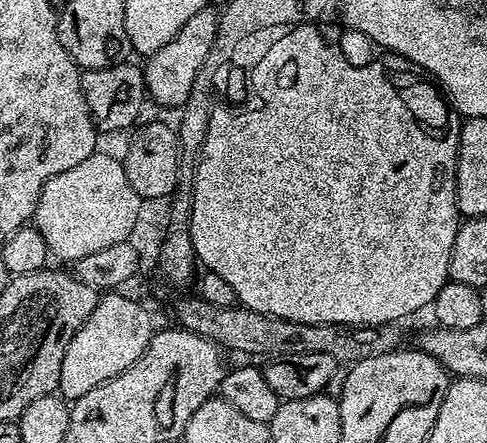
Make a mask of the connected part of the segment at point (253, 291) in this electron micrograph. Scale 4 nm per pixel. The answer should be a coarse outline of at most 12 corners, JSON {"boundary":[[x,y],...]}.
{"boundary":[[318,22],[195,164],[249,311],[395,325],[449,282],[459,127]]}

